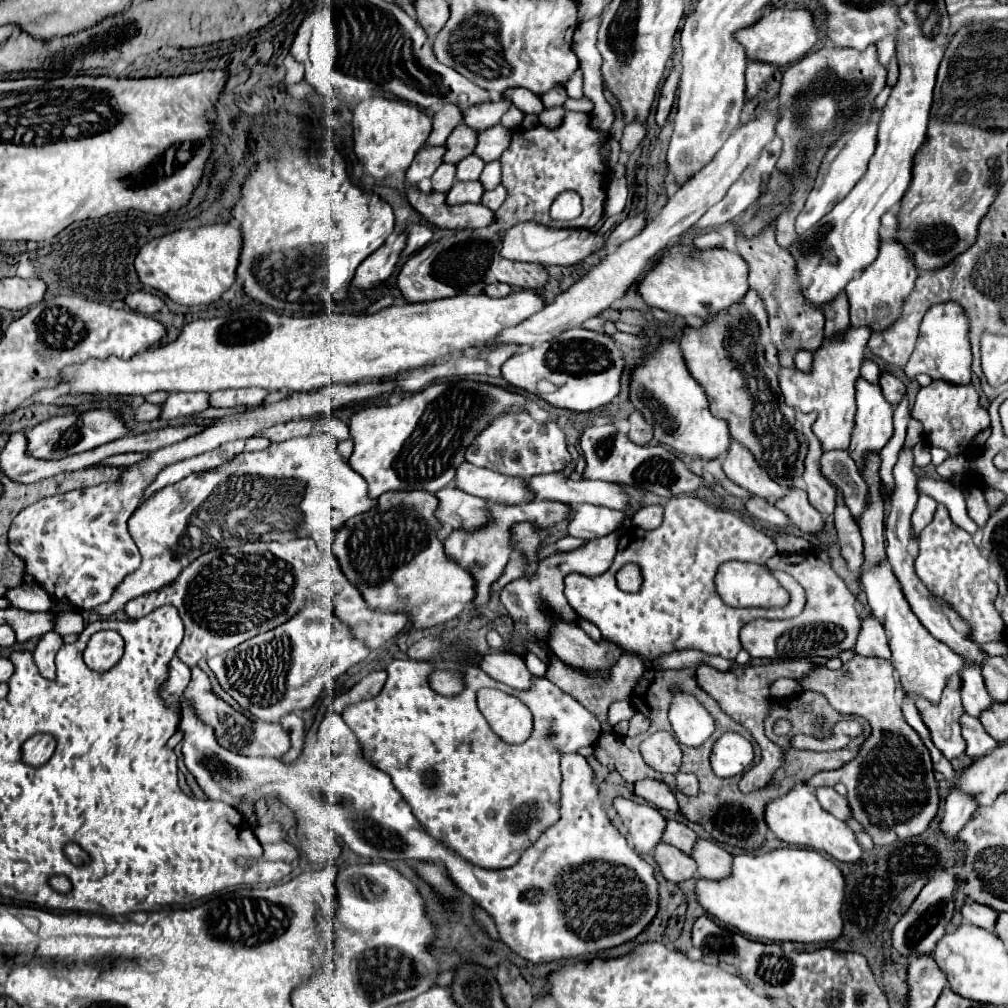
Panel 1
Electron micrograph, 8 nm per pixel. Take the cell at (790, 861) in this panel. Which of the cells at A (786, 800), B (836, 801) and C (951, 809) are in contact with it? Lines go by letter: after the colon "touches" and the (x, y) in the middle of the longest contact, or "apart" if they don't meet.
A: touches (813, 849)
B: apart
C: apart

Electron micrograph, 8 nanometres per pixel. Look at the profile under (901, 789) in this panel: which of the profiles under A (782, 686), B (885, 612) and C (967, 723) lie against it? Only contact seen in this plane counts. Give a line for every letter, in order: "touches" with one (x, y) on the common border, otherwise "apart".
A: touches (798, 684)
B: touches (894, 674)
C: apart

